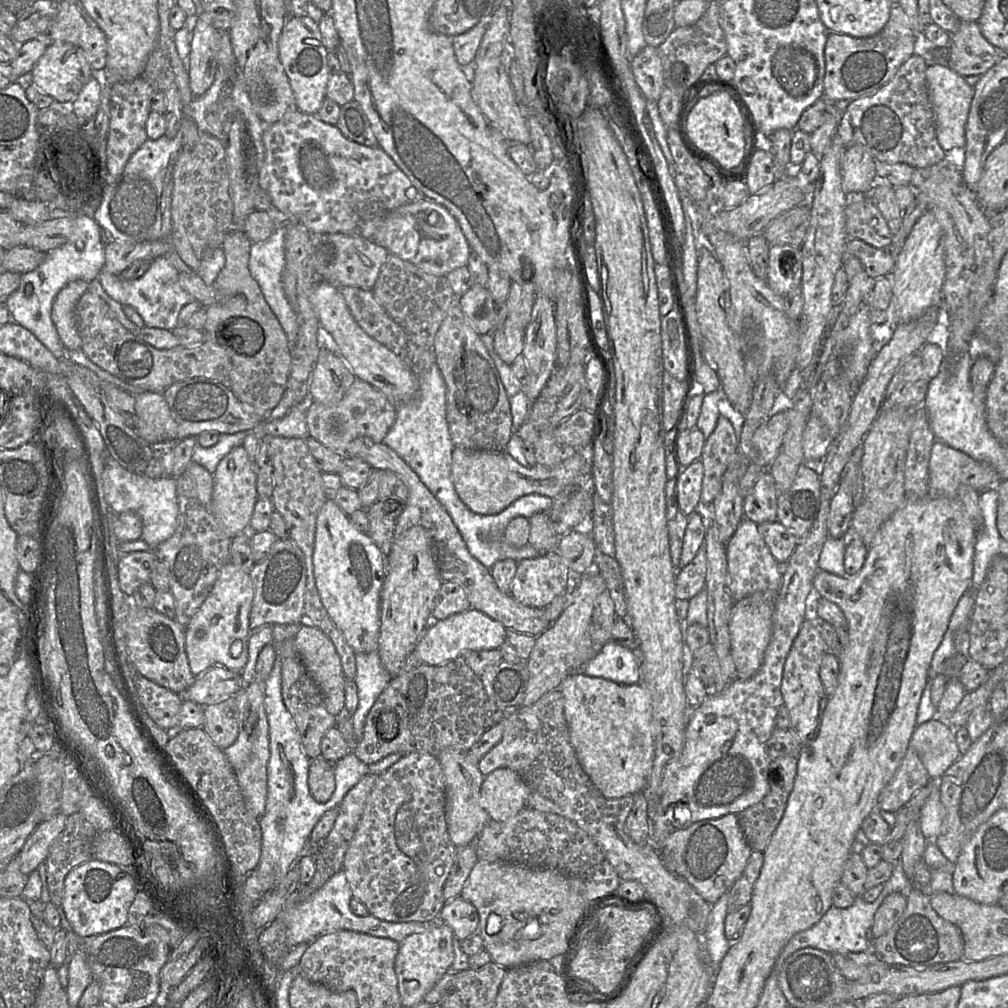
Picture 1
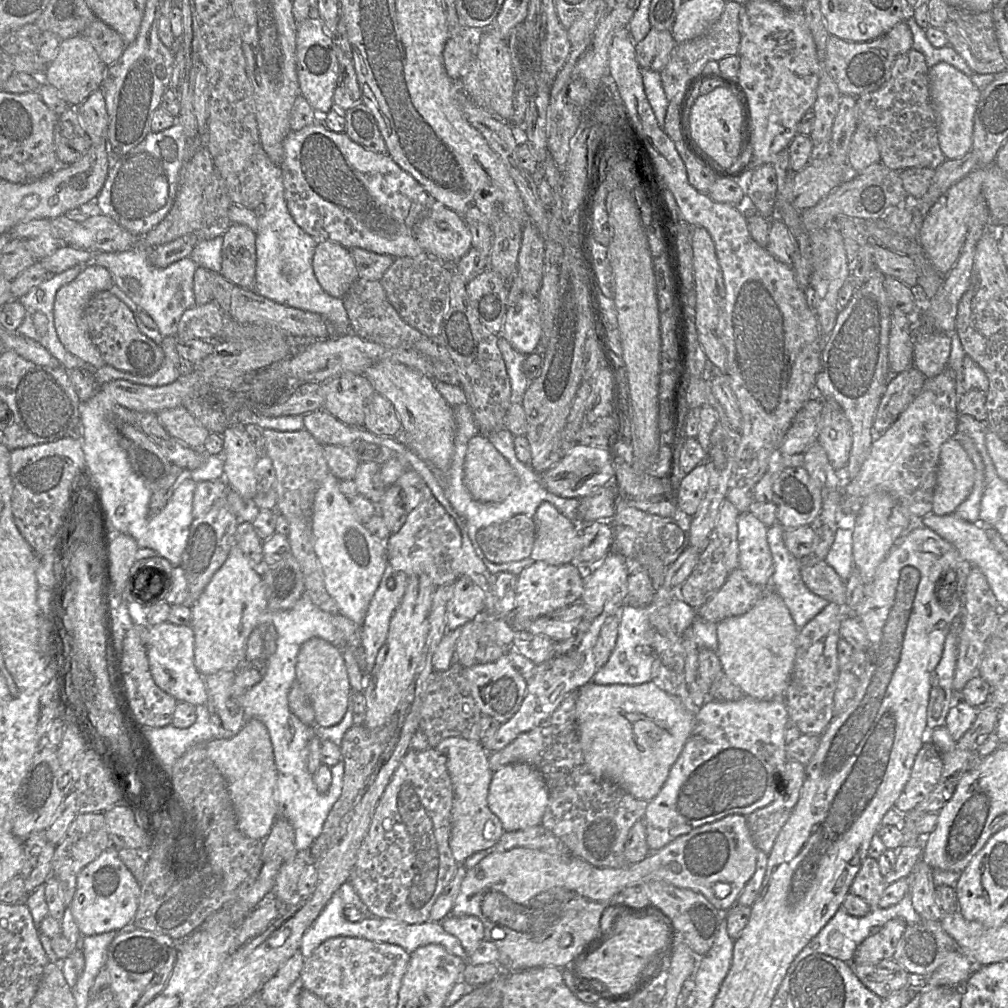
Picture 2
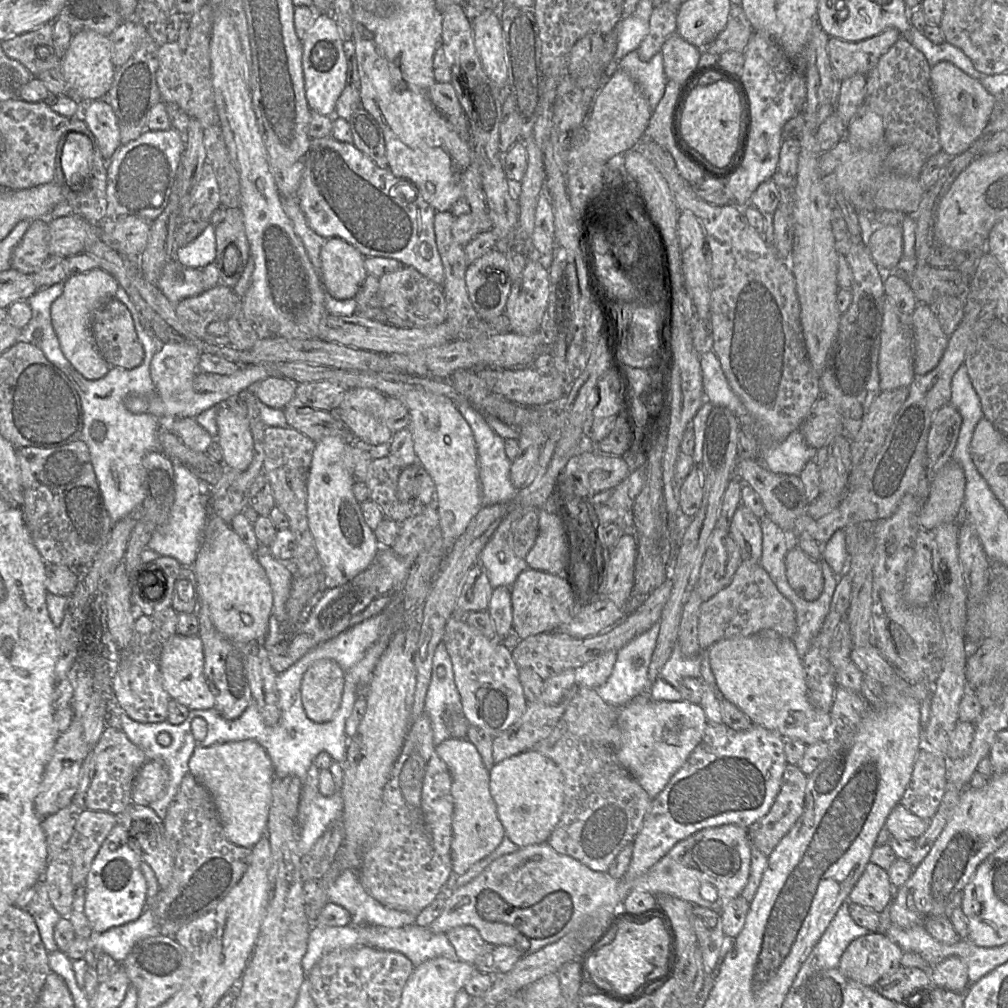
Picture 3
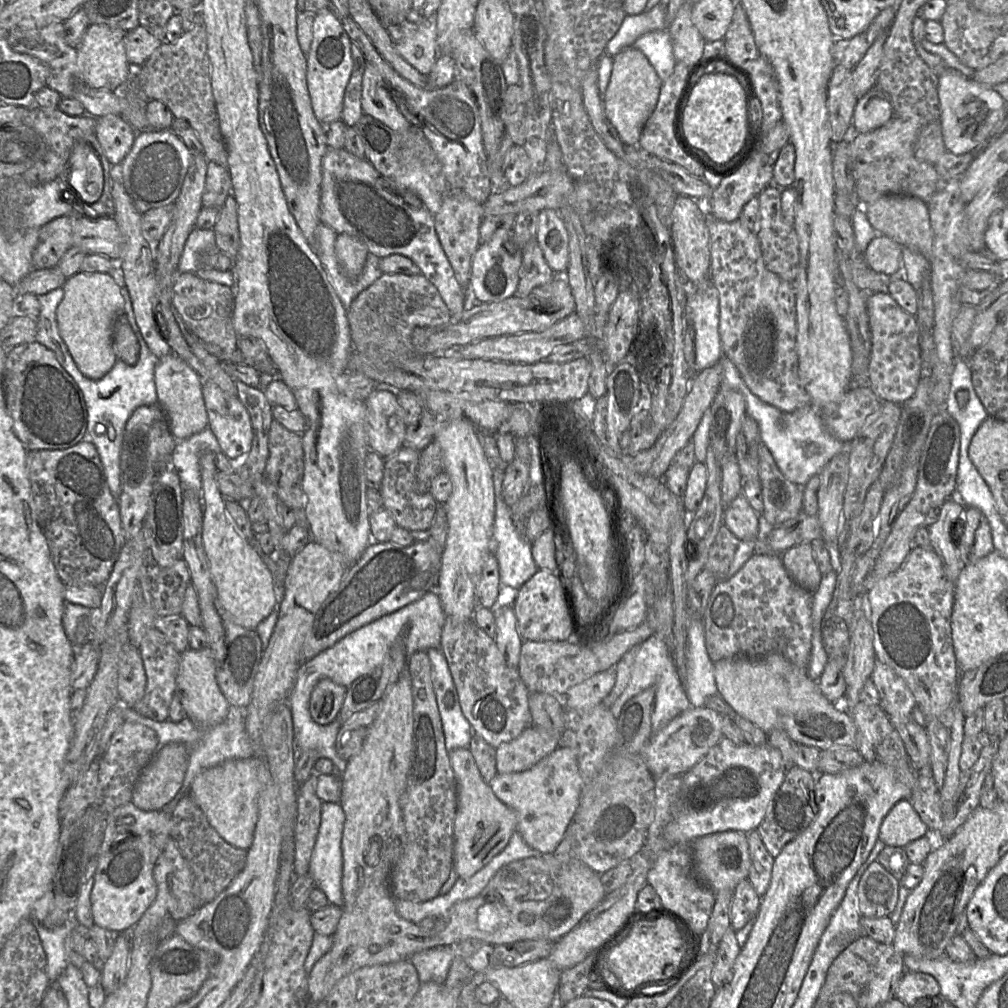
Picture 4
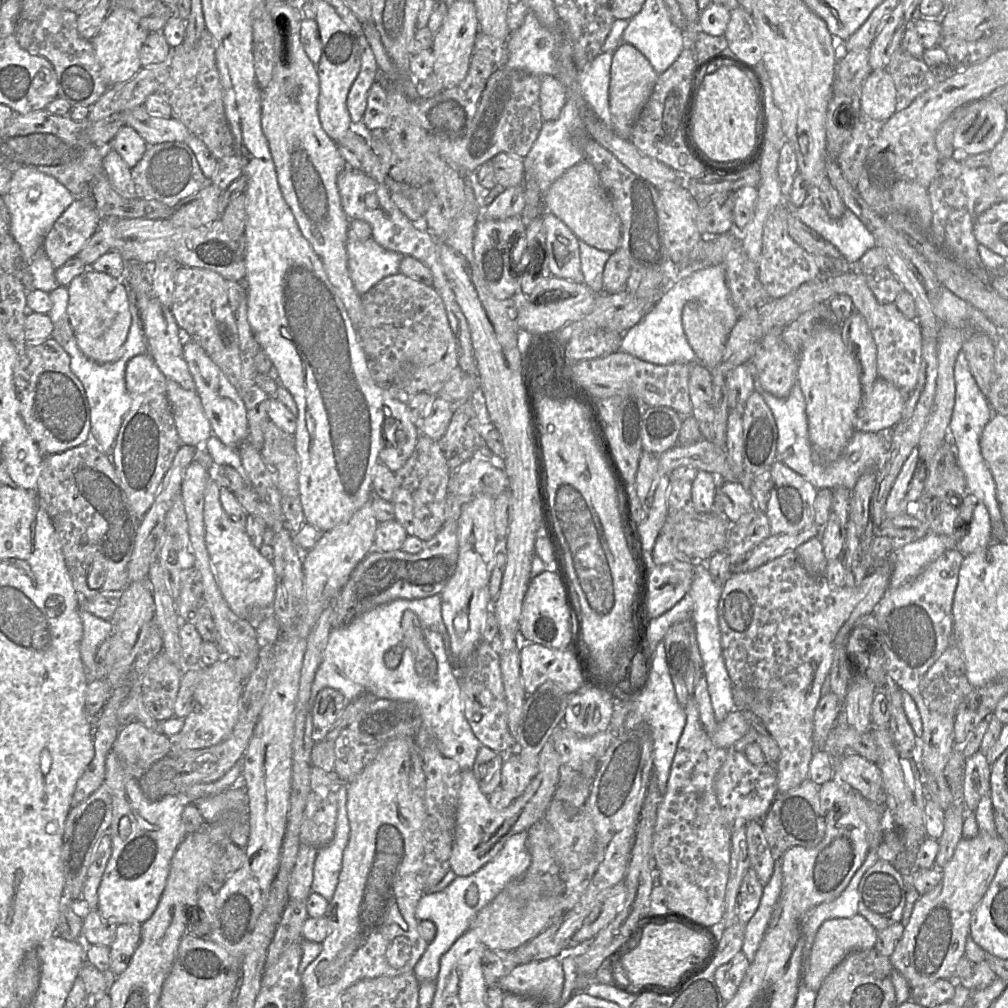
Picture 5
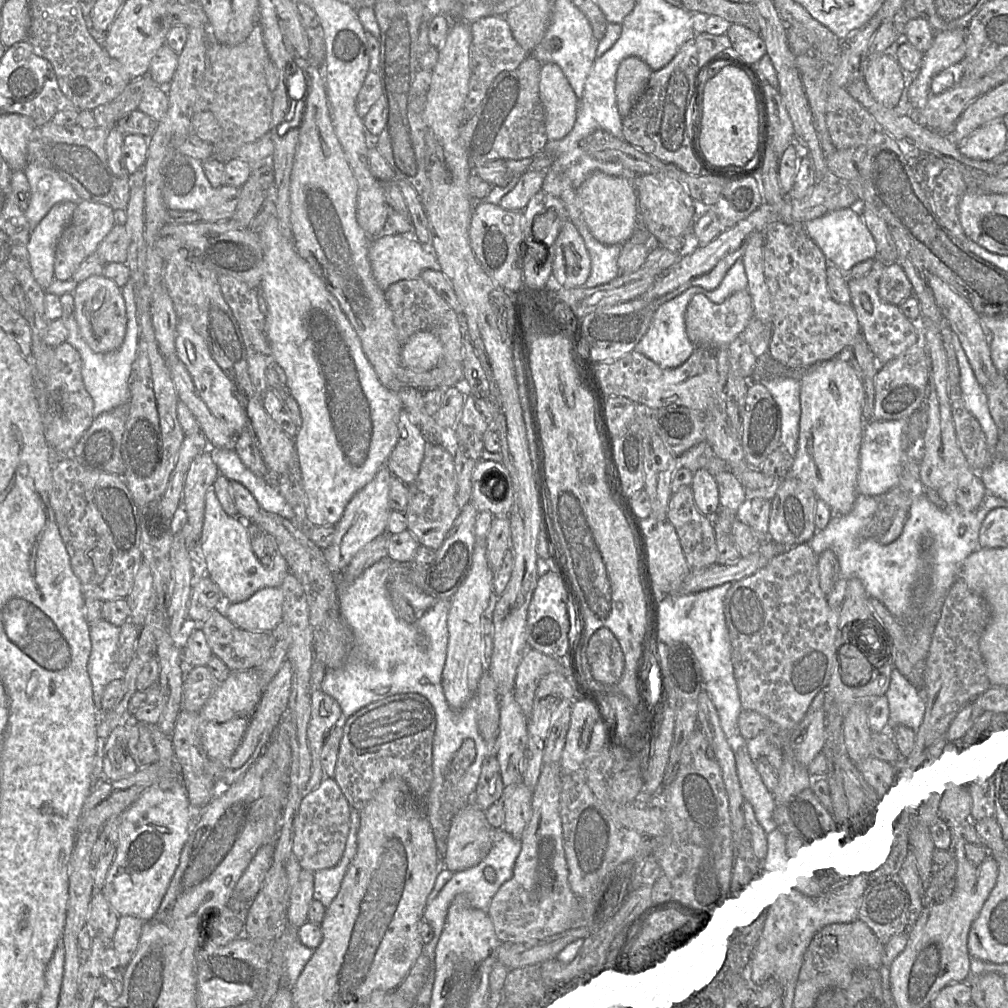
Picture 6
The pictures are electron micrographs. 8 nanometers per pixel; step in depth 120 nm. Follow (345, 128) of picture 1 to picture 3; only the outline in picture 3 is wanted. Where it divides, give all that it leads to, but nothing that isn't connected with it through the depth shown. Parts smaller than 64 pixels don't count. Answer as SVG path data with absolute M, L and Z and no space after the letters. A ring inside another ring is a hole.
M359 107L348 123L353 136L353 145L380 168L388 168L384 133L377 120L363 107Z

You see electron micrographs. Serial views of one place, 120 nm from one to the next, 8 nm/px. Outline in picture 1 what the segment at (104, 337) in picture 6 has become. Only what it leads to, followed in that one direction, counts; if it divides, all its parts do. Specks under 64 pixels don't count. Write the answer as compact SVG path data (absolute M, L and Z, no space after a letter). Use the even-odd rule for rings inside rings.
M85 280L71 281L58 292L53 302L51 318L67 350L81 350L75 307L80 297L88 290L88 285L89 282Z

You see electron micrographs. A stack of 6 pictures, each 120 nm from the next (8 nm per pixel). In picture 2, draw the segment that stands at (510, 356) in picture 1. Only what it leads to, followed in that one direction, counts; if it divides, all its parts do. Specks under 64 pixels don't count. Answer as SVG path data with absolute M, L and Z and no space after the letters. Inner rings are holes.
M522 294L507 309L500 335L524 355L538 350L542 339L542 324L537 296Z

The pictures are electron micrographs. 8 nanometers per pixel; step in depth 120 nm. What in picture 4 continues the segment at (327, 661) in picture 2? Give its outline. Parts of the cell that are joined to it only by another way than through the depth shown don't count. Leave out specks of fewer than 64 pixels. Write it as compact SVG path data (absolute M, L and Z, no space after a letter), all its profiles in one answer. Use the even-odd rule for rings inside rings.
M329 678L321 679L314 687L309 701L309 711L314 722L328 725L337 719L345 694L344 686Z

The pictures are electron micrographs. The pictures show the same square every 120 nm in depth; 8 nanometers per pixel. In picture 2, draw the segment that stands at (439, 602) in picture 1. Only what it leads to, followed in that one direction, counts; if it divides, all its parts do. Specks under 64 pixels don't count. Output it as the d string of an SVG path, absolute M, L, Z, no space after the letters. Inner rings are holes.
M469 577L458 578L453 587L452 597L446 604L446 622L448 630L455 630L484 615L485 595Z

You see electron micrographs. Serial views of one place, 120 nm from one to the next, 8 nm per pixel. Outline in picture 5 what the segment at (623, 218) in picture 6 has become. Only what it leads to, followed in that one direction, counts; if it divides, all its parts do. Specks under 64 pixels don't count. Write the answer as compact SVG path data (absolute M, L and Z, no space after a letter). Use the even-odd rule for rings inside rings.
M583 160L567 169L542 194L542 204L545 211L564 222L579 240L610 253L618 248L621 240L620 218L591 163Z

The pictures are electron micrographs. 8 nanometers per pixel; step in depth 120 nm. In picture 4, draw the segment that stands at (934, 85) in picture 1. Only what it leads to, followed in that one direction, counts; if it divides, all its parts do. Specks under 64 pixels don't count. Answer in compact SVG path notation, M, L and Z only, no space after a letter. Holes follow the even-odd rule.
M947 69L938 79L940 123L945 148L954 155L971 153L986 143L1004 113L1006 102L992 87L966 78L954 69Z

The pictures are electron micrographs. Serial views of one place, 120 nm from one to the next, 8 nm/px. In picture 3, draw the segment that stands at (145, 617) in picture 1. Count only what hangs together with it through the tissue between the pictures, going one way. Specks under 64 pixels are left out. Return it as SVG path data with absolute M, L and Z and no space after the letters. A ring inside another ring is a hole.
M178 633L165 640L160 655L159 669L163 688L170 698L186 706L189 710L208 710L215 706L204 676L204 653L199 635L184 636Z

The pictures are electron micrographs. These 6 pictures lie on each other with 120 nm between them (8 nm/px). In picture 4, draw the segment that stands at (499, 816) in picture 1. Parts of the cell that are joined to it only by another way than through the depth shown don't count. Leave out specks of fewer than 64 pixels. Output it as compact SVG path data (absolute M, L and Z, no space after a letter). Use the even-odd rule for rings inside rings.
M557 747L527 770L496 773L489 785L497 799L515 812L517 832L527 845L540 853L552 853L578 808L583 782L575 751Z

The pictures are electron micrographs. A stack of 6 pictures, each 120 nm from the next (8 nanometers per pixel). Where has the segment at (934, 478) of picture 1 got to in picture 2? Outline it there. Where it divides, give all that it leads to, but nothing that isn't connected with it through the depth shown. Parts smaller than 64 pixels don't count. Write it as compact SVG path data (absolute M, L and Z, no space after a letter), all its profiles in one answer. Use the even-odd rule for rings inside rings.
M953 438L945 441L939 454L931 513L939 516L955 513L974 481L975 468L966 451Z

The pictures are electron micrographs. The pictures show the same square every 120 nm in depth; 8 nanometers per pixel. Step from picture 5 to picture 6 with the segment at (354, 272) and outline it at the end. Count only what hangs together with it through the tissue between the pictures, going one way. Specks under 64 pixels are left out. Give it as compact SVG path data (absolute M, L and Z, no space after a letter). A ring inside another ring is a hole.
M380 234L372 238L368 258L372 275L377 285L386 290L400 281L420 278L424 270L440 270L440 265L429 247L420 244L413 235Z

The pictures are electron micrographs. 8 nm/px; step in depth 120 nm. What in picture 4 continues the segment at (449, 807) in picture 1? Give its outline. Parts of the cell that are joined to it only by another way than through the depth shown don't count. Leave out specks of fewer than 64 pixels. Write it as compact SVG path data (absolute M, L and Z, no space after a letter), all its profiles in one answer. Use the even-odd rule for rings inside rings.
M469 748L448 752L457 783L457 811L454 820L453 868L460 878L469 878L507 845L517 831L517 816L493 794L476 765Z

